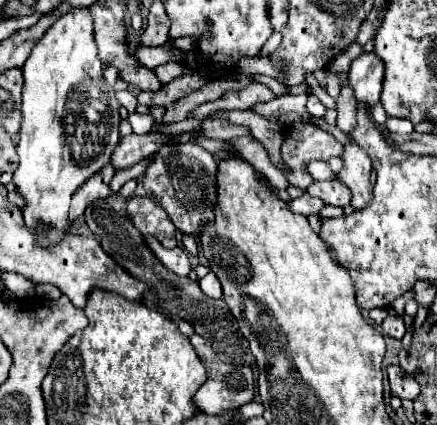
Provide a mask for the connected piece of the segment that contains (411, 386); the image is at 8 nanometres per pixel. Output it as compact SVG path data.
M388 365L386 371L393 395L397 395L399 399L417 399L419 383L411 375L403 373L403 369L395 365Z

